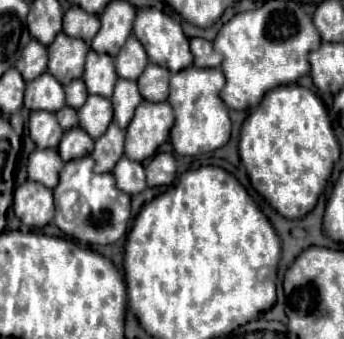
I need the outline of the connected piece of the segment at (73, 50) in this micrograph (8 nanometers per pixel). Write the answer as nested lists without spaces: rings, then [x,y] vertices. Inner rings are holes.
[[[59,32],[55,42],[49,46],[49,72],[61,84],[69,84],[71,80],[81,78],[87,52],[89,46],[83,40]]]

